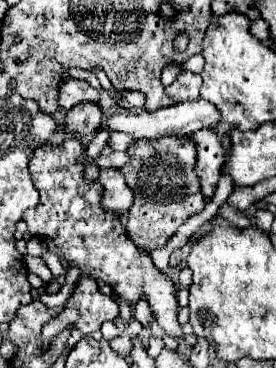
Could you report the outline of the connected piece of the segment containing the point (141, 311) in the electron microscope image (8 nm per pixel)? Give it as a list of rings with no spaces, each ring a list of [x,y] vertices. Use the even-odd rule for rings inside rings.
[[[138,301],[138,303],[136,303],[136,307],[134,307],[134,317],[136,317],[136,321],[142,325],[142,329],[144,329],[144,327],[152,327],[154,317],[146,301]]]

